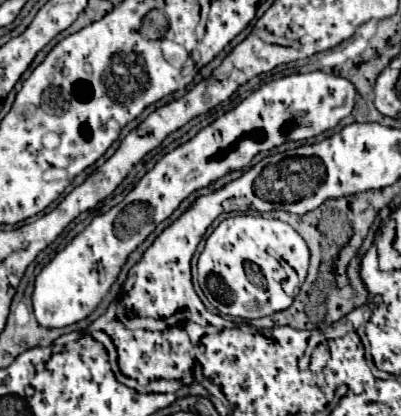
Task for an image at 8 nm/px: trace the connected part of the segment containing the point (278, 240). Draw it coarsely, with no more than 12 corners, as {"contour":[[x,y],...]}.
{"contour":[[222,220],[198,284],[222,316],[262,318],[294,300],[310,250],[290,224]]}

